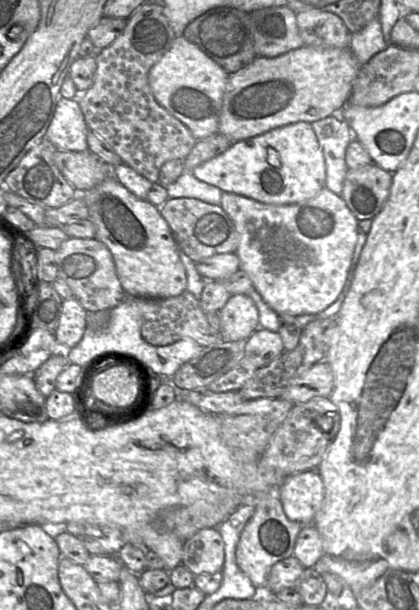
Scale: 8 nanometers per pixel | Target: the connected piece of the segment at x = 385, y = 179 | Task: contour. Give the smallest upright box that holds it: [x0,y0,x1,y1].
[340,163,392,220]

